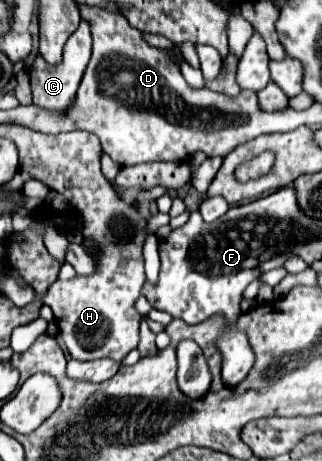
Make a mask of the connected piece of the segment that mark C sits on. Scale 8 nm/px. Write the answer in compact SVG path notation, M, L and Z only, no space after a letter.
M81 22L81 26L67 40L67 44L63 48L63 60L59 64L51 66L43 60L41 54L37 54L37 58L29 70L31 88L33 88L33 104L39 108L47 108L47 110L65 110L67 106L71 106L75 100L81 76L85 72L85 66L89 62L89 54L91 54L91 34L89 34L87 22Z

